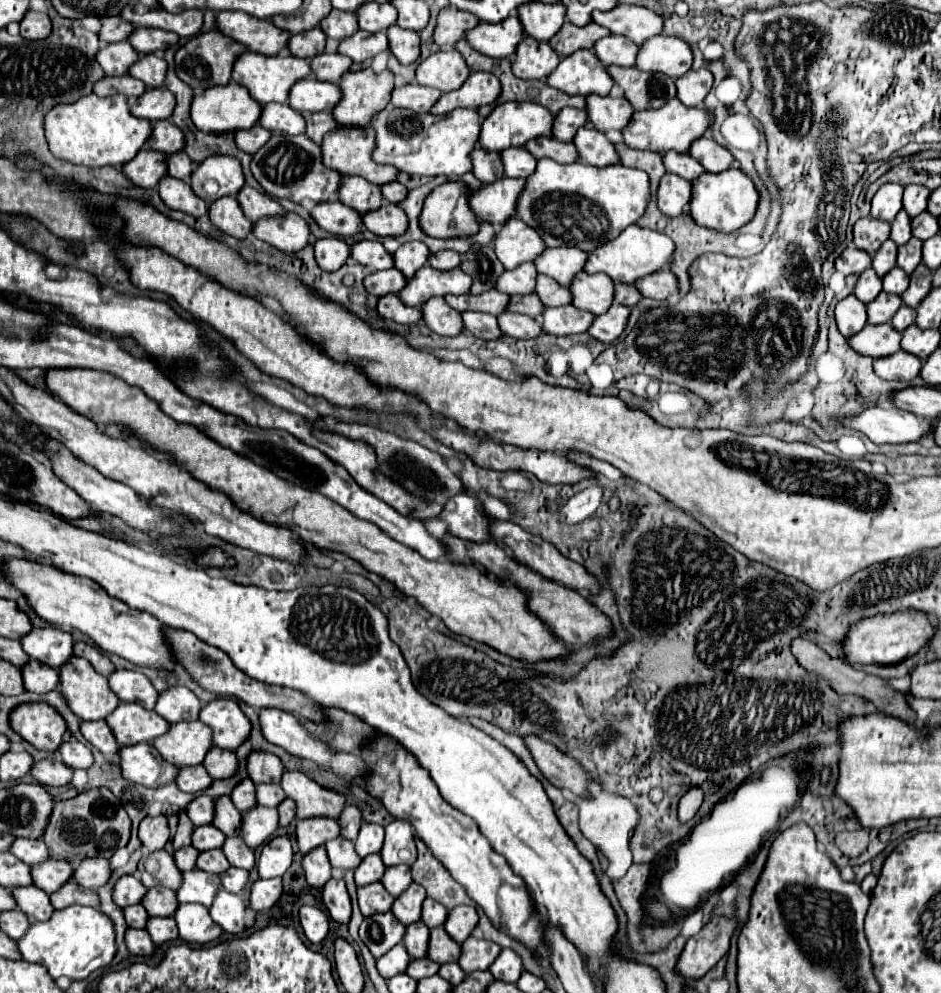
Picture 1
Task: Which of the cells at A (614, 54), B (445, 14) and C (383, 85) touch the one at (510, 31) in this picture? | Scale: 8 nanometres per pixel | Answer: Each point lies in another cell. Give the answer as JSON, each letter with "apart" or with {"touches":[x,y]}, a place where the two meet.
{"A":"apart","B":{"touches":[470,28]},"C":"apart"}

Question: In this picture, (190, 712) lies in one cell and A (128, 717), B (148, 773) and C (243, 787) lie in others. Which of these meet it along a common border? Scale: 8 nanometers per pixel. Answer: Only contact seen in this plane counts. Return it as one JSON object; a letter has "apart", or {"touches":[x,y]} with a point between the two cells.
{"A":{"touches":[161,716]},"B":"apart","C":"apart"}

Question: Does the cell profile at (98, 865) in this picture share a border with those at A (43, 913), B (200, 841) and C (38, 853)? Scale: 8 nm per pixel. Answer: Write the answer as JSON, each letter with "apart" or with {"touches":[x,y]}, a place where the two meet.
{"A":"apart","B":"apart","C":"apart"}

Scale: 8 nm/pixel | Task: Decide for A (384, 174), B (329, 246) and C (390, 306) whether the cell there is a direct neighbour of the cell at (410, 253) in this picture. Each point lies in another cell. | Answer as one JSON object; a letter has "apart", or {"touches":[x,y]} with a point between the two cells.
{"A":"apart","B":"apart","C":"apart"}

